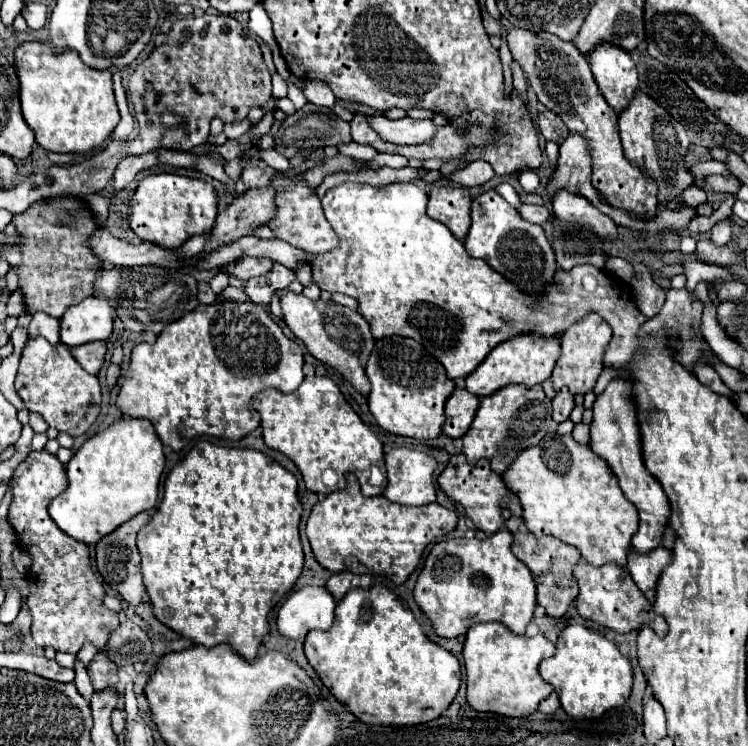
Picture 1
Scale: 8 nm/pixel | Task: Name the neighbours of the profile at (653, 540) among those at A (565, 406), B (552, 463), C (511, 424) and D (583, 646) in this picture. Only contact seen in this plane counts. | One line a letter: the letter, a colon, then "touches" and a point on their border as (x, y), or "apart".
A: apart
B: touches (620, 489)
C: apart
D: apart

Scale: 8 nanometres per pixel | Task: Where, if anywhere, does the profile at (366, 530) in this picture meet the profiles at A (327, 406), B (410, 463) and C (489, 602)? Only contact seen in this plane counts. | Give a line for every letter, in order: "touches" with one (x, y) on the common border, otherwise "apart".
A: touches (358, 485)
B: touches (406, 505)
C: touches (440, 539)

